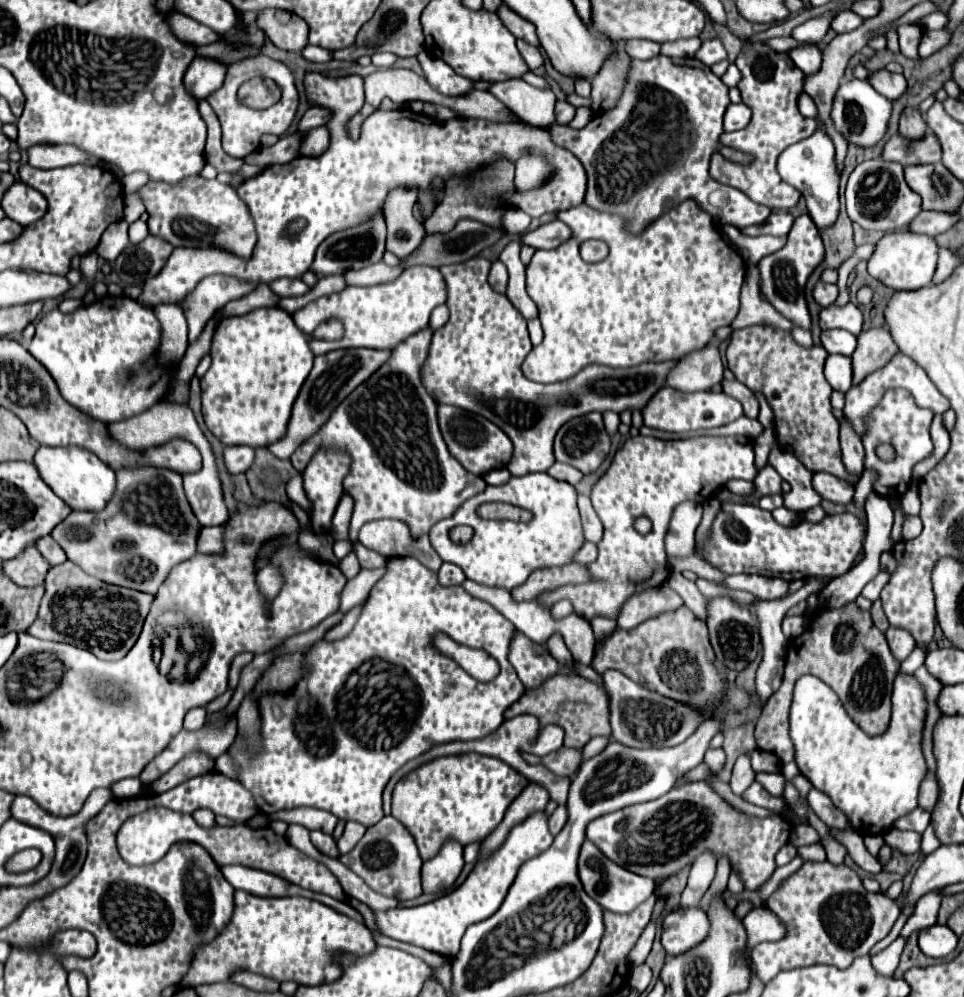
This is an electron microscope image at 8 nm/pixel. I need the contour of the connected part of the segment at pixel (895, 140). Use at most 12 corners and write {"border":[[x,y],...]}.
{"border":[[896,134],[886,142],[884,160],[910,164],[938,162],[934,134],[910,142]]}

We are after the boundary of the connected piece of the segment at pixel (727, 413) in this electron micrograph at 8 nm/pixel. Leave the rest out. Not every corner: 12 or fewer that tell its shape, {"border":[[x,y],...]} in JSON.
{"border":[[666,386],[644,426],[680,434],[730,424],[742,404],[724,392]]}

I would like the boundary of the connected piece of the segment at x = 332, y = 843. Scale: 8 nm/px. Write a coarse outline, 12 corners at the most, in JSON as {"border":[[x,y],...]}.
{"border":[[310,832],[312,844],[326,856],[338,858],[336,840],[324,832]]}

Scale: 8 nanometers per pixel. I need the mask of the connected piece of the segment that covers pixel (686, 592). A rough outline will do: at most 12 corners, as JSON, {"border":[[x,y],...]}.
{"border":[[680,572],[668,576],[668,586],[682,596],[702,622],[706,598]]}

